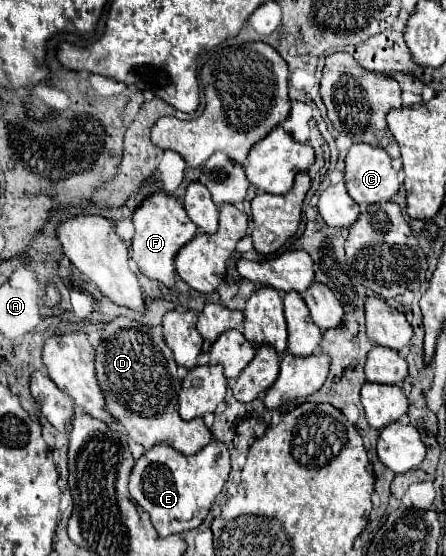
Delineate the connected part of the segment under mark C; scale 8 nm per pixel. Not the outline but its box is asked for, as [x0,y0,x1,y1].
[345,144,399,204]

